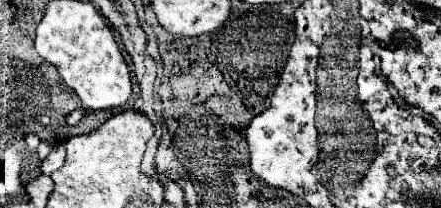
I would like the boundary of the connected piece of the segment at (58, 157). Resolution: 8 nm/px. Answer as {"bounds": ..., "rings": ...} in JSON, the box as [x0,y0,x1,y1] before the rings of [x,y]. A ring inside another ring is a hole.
{"bounds":[42,147,66,175],"rings":[[[54,147],[54,151],[42,161],[42,173],[46,173],[46,175],[54,173],[56,169],[62,167],[64,159],[66,159],[66,149],[64,147]]]}

